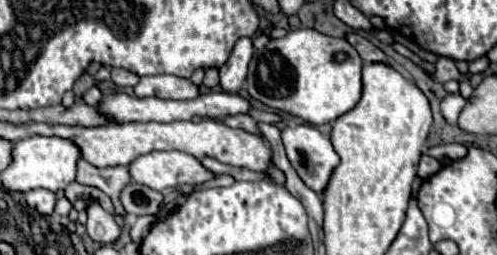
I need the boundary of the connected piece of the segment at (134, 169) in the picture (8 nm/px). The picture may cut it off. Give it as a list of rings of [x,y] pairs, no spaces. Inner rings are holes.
[[[150,152],[130,162],[128,170],[134,182],[154,190],[176,188],[182,184],[202,184],[214,178],[210,170],[186,152]]]

